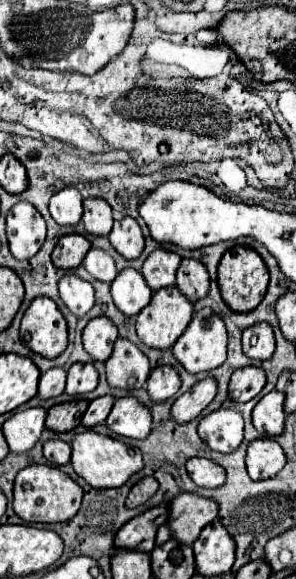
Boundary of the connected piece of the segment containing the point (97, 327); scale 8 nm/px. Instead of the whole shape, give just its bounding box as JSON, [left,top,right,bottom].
[83,317,117,363]

